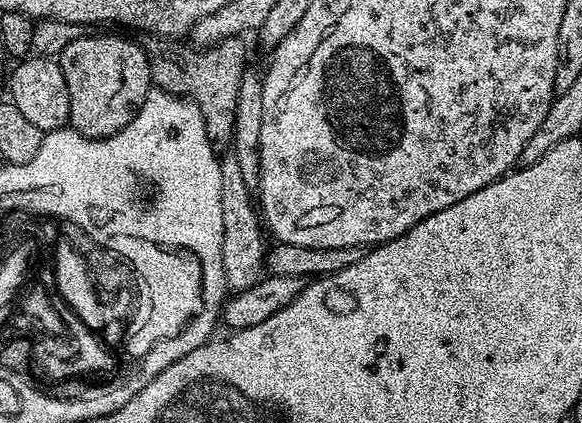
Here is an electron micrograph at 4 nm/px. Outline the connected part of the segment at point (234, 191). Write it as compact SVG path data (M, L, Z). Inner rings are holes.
M232 154L223 155L220 160L220 210L224 210L224 279L227 289L231 293L238 293L248 290L263 278L268 240L264 235L264 221L256 207L255 193L248 182L244 182L240 162Z

